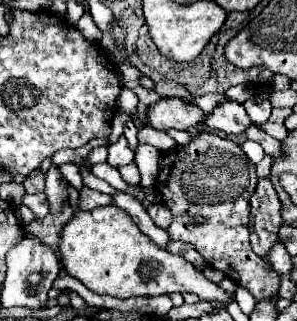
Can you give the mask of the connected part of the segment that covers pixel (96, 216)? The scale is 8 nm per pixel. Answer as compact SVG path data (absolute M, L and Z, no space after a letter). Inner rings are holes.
M116 205L96 207L92 211L76 211L66 223L60 243L62 267L68 275L82 281L90 291L120 299L136 295L170 295L196 293L202 301L230 303L234 297L224 293L216 283L204 279L186 259L168 253L152 243L132 221L132 217Z

